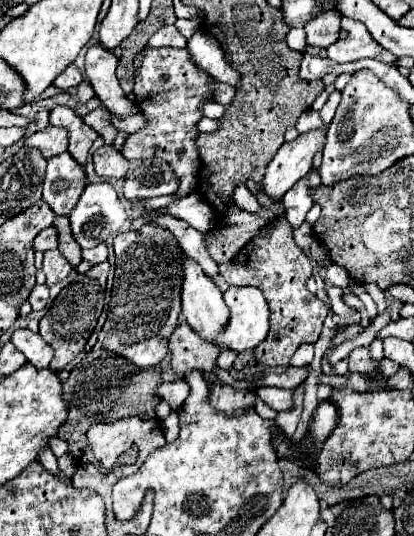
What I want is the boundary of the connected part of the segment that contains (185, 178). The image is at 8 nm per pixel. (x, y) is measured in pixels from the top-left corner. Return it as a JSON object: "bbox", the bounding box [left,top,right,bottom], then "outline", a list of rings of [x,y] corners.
{"bbox":[120,48,214,198],"outline":[[[146,48],[142,64],[136,72],[134,104],[144,114],[146,126],[130,134],[120,152],[128,160],[144,160],[154,156],[166,160],[180,184],[174,192],[176,198],[188,196],[198,184],[200,154],[196,146],[196,124],[202,118],[200,106],[214,100],[212,82],[214,78],[202,68],[198,68],[198,64],[190,58],[190,52],[186,48]]]}

